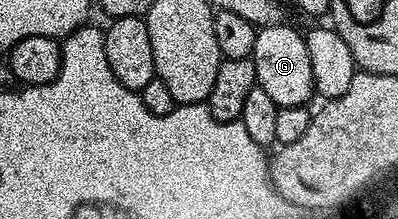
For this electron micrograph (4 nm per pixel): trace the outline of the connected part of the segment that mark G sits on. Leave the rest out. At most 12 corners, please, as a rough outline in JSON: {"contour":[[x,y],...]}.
{"contour":[[258,28],[257,86],[279,108],[316,95],[305,34]]}

